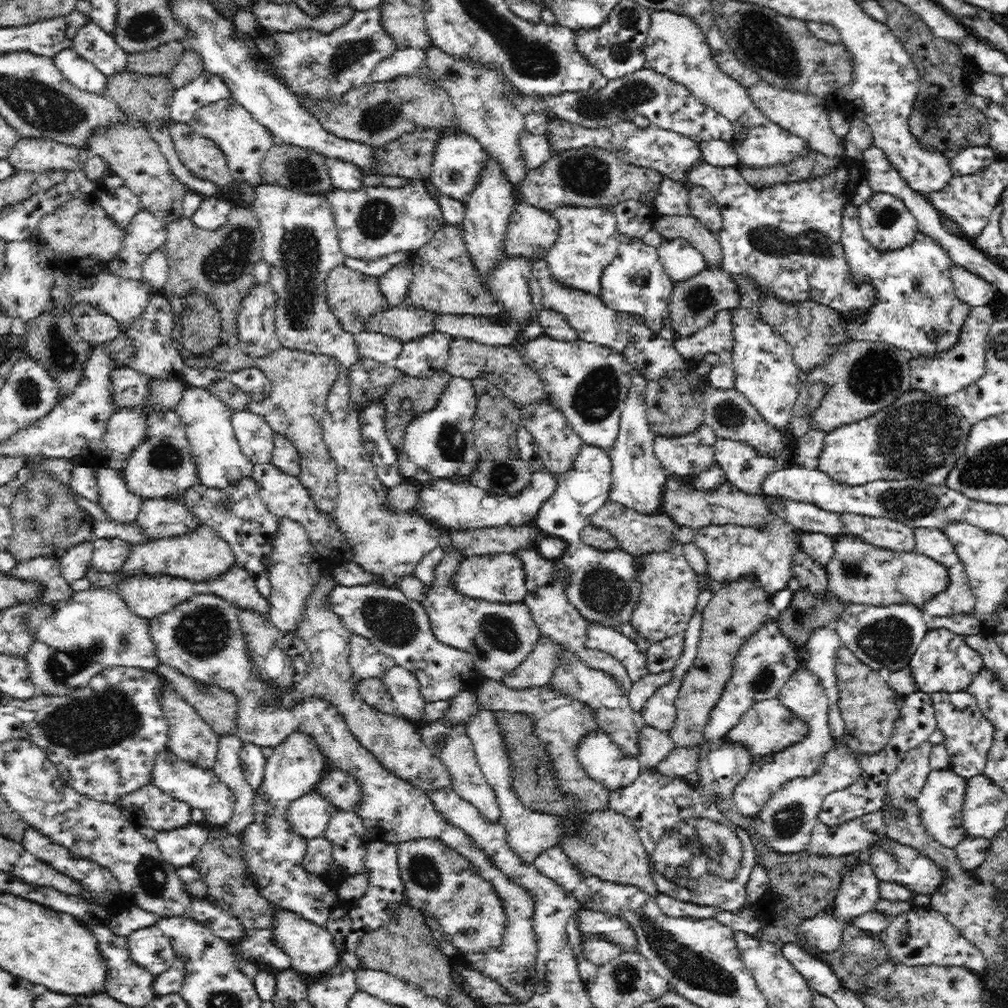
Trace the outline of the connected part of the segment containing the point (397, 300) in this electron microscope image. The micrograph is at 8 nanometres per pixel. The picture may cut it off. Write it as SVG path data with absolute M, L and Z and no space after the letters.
M397 264L382 276L378 276L384 297L390 307L406 305L406 294L408 294L408 284L412 282L413 270L411 265Z

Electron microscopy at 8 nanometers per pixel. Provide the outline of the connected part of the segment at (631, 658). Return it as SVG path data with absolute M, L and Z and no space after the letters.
M596 621L588 623L587 645L616 657L626 667L626 671L632 679L632 684L650 673L647 669L645 655L638 651L638 645L628 636L624 636L610 625L606 627L606 625L596 623Z

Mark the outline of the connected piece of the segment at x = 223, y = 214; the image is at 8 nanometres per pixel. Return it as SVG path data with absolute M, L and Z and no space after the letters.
M205 197L191 219L194 225L204 230L216 230L226 224L235 204L227 197Z

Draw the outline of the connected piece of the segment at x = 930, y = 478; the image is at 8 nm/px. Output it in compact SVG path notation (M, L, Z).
M913 390L903 393L894 405L876 412L874 416L840 426L828 433L817 458L816 468L846 487L863 486L874 480L907 479L919 479L934 486L941 486L946 483L948 472L953 470L956 460L966 454L968 434L972 426L973 423L954 405L944 403L944 399L935 394Z

